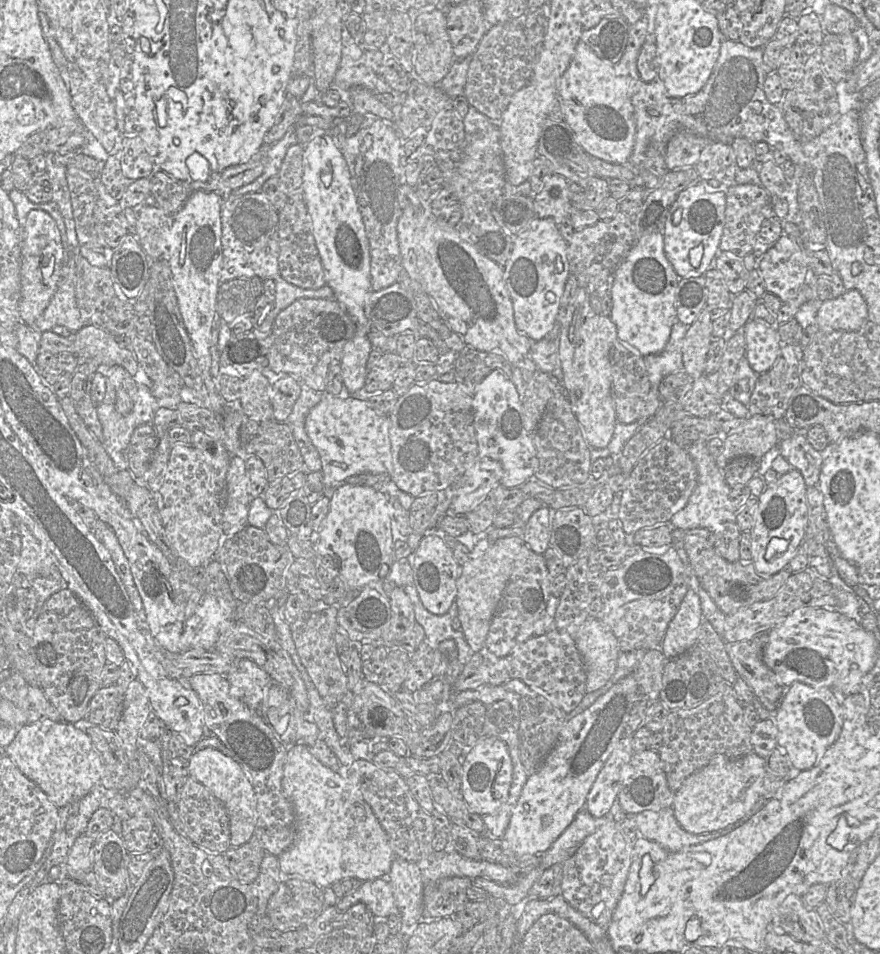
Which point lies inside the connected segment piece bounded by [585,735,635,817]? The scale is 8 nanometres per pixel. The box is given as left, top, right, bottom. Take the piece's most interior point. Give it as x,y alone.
604,791

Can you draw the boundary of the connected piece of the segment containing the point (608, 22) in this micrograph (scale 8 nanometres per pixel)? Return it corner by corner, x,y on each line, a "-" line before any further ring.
607,16
590,29
584,29
581,40
601,59
612,64
621,60
629,39
629,25
623,16

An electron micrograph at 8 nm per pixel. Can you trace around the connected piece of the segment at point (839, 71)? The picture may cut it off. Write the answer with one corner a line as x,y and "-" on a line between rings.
851,33
826,34
821,50
823,70
835,82
845,79
858,63
859,45

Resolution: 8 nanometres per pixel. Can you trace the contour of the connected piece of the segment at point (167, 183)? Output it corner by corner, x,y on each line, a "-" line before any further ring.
156,169
149,177
151,181
151,195
156,206
168,215
175,215
184,205
193,191
189,185
184,185
167,173

